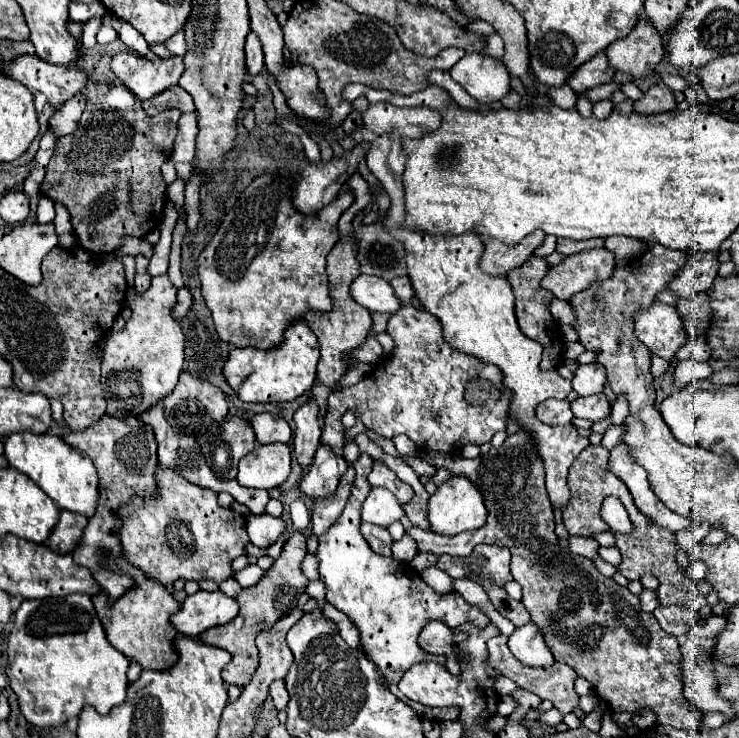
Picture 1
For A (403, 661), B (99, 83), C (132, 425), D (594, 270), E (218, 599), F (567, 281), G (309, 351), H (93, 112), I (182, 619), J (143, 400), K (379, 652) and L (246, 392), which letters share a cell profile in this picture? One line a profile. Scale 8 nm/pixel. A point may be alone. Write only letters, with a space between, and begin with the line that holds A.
A K
B H
C
D F
E I
G L
J

